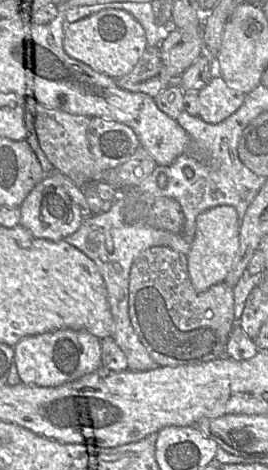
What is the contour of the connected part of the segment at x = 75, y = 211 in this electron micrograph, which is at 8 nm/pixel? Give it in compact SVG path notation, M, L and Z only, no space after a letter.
M46 175L25 197L20 205L19 224L35 237L51 241L63 240L76 232L83 222L79 207L71 200L62 185L51 175Z

